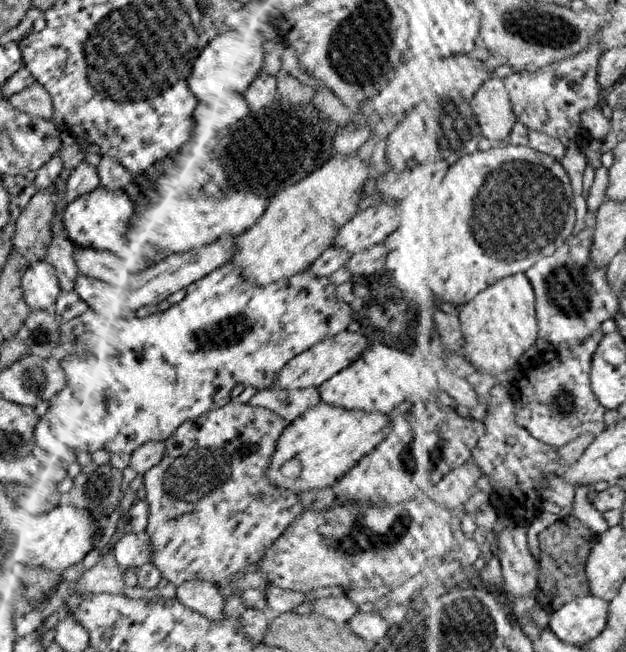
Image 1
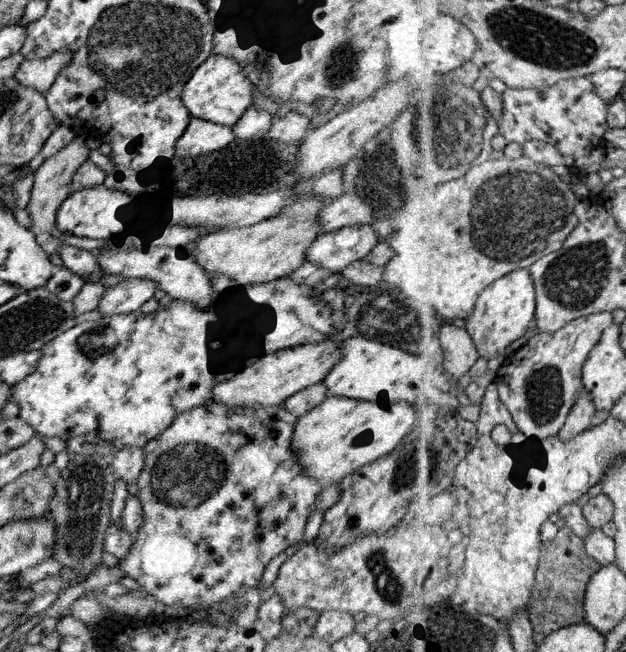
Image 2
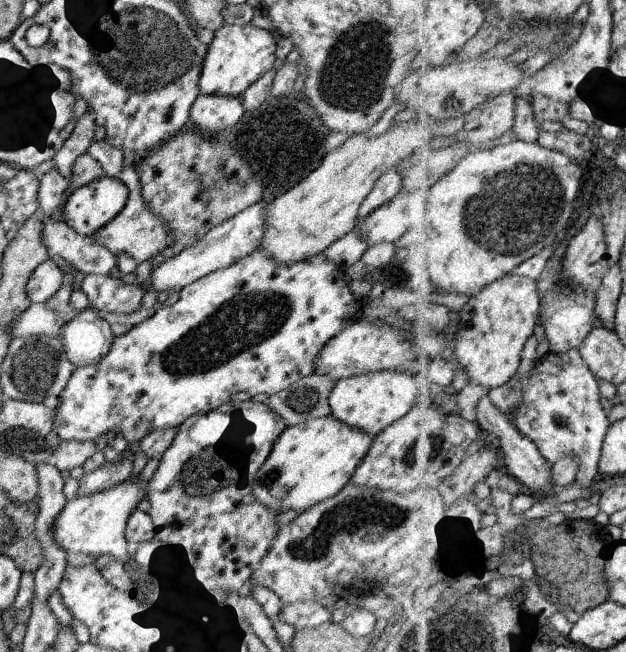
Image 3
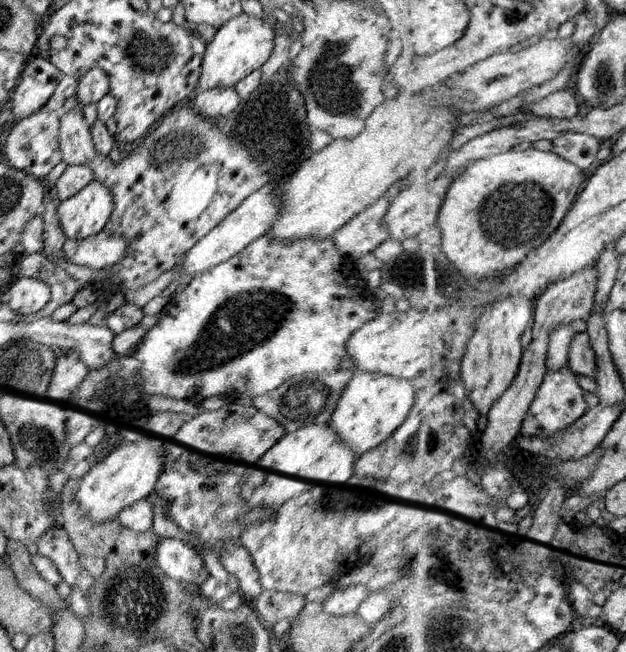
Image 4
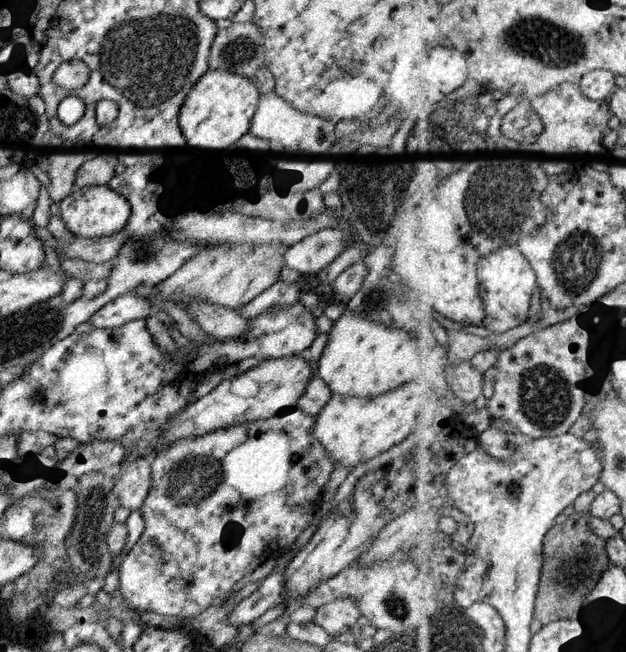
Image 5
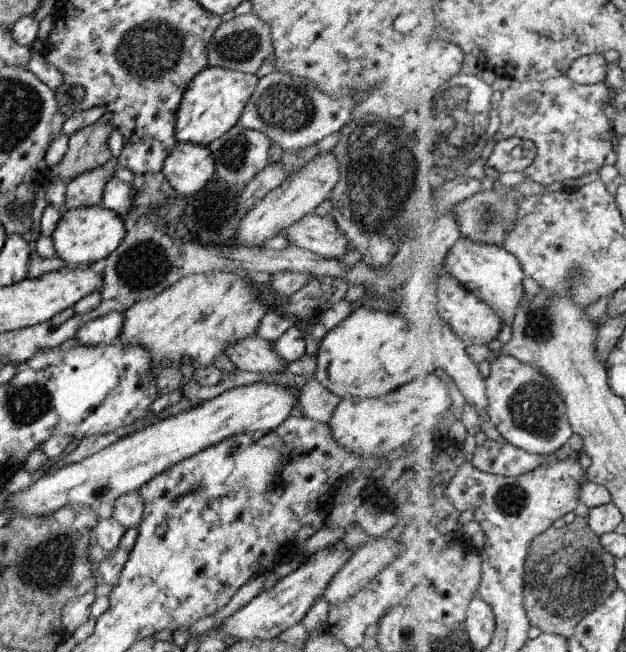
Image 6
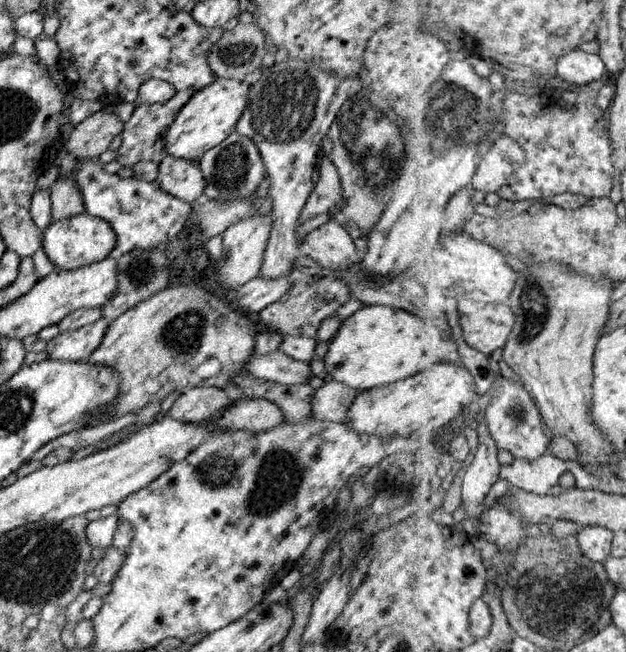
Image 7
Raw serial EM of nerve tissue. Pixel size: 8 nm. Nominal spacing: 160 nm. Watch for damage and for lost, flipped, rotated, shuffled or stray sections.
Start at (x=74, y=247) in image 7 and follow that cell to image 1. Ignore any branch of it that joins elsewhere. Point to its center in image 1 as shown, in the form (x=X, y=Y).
(x=97, y=221)

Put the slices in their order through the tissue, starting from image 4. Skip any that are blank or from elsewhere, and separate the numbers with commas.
4, 3, 1, 2, 5, 6, 7

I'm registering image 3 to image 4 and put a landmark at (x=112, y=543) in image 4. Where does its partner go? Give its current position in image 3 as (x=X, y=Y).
(x=114, y=550)

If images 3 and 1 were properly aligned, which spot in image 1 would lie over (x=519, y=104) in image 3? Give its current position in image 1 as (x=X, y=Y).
(x=518, y=102)

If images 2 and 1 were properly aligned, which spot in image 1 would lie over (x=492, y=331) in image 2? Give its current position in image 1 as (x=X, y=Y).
(x=493, y=335)

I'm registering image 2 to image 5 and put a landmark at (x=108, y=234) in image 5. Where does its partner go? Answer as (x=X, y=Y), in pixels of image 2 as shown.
(x=102, y=240)

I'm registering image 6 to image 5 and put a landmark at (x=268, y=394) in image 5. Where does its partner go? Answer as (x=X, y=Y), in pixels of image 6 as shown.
(x=268, y=402)

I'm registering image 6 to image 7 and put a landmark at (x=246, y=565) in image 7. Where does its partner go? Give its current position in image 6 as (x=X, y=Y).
(x=244, y=553)

